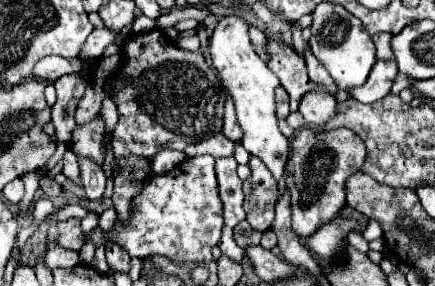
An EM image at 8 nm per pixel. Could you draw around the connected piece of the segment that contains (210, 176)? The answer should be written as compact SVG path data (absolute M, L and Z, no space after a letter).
M202 155L189 158L174 167L172 171L164 175L152 177L152 181L144 187L144 191L133 199L130 219L126 225L122 225L118 219L108 235L102 235L97 228L89 235L84 234L86 240L92 241L95 246L107 245L109 242L116 242L128 251L130 257L150 257L150 255L164 255L172 261L194 261L194 263L208 263L212 261L212 247L218 245L222 237L224 227L224 211L220 205L220 193L216 185L216 171L214 171L214 157Z

